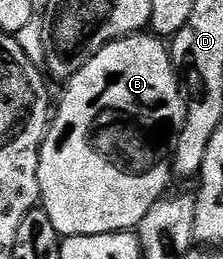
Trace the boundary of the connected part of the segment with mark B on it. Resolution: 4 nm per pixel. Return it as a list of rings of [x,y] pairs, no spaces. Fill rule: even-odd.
[[[150,32],[117,38],[92,55],[65,86],[66,95],[53,111],[38,153],[40,208],[62,238],[133,231],[148,216],[148,208],[167,193],[172,143],[186,119],[188,102],[167,43]]]

